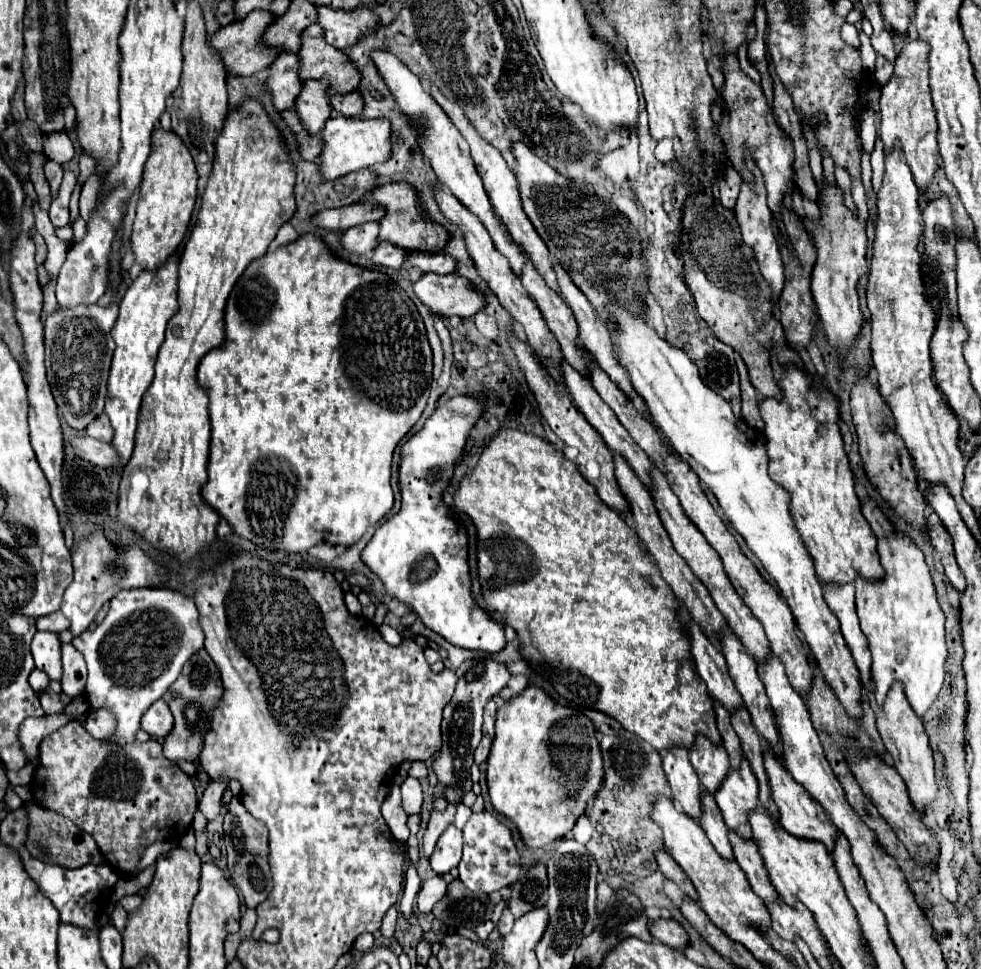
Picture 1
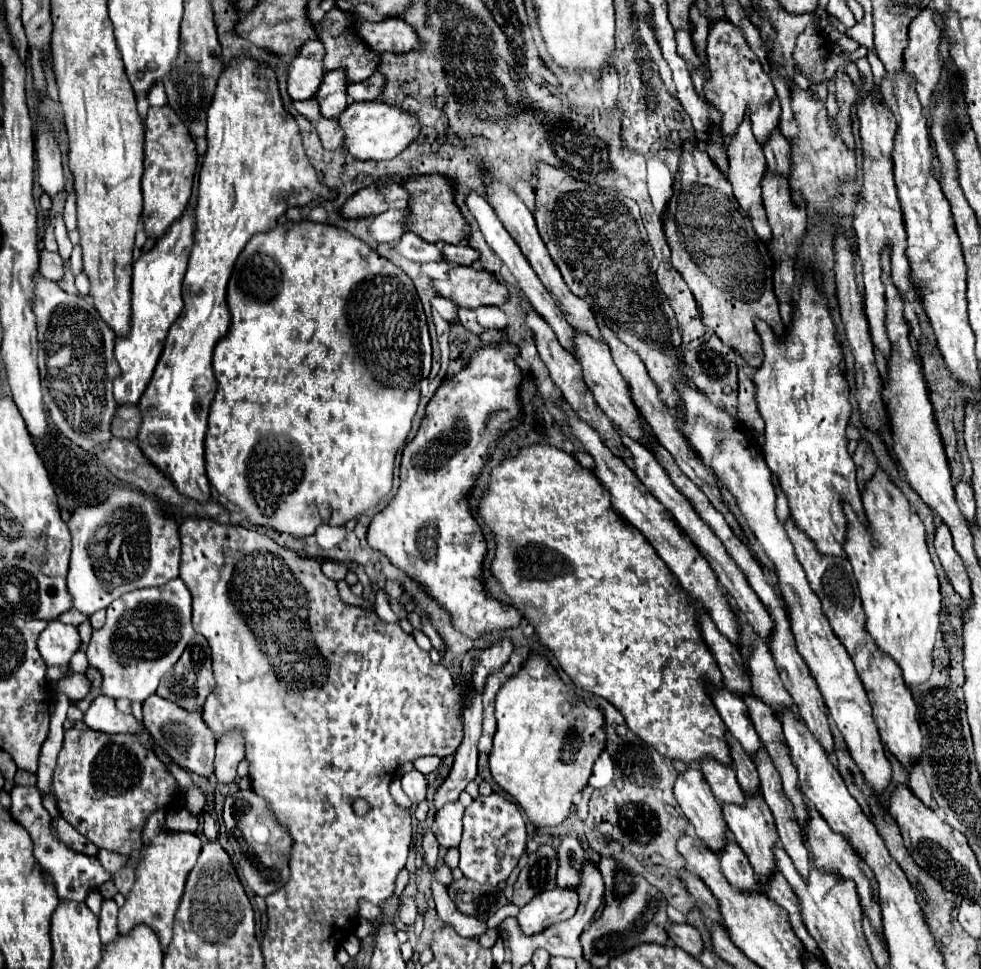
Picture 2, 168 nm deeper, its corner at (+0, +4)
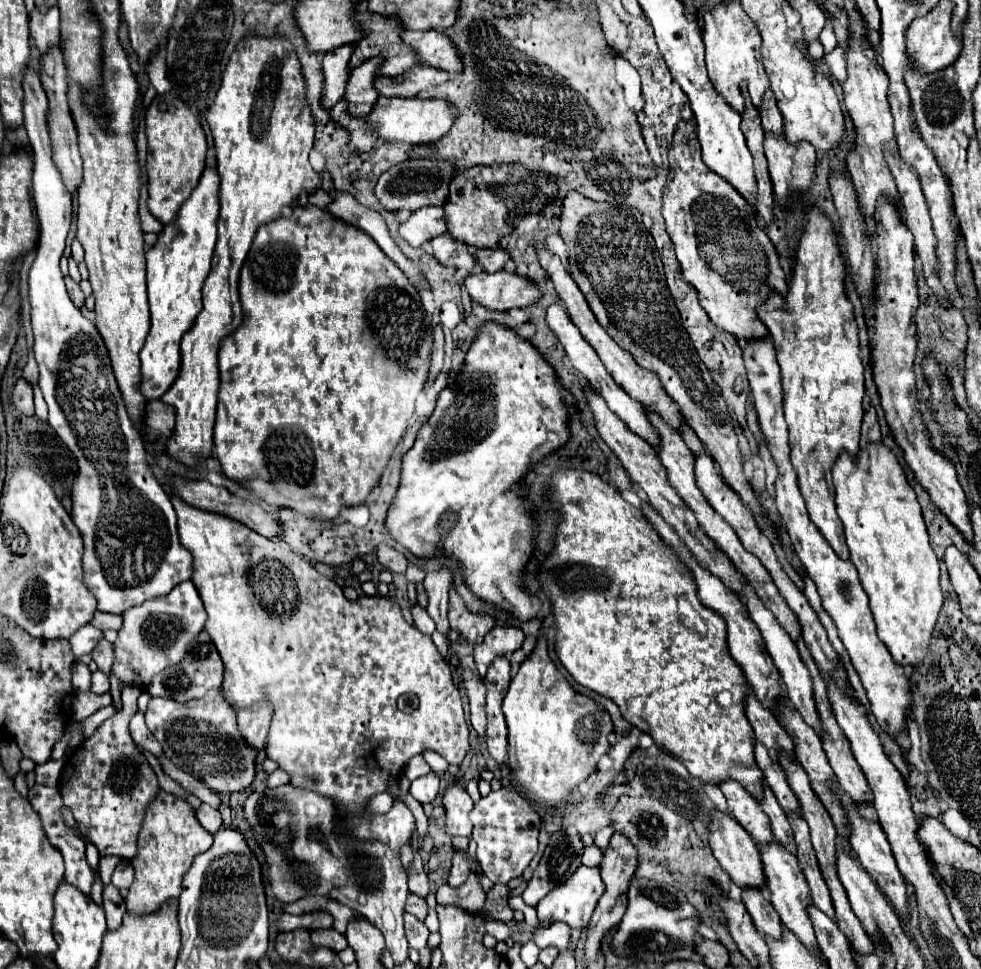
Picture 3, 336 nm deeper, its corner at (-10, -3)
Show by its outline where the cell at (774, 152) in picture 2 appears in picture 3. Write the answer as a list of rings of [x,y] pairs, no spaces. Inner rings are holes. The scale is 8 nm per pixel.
[[[768,91],[764,95],[764,103],[760,107],[760,117],[762,117],[762,127],[766,133],[774,135],[774,137],[784,137],[784,121],[782,121],[782,113],[776,107],[776,99],[774,93]]]

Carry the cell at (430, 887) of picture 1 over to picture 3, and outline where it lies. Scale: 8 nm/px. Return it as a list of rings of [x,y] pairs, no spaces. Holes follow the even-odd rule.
[[[456,851],[454,859],[452,859],[452,867],[450,867],[450,875],[448,875],[448,885],[452,887],[460,887],[466,883],[470,875],[470,863]]]

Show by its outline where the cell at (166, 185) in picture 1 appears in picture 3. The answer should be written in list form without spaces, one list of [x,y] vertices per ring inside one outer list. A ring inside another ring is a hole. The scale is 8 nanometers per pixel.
[[[158,95],[148,113],[146,113],[146,137],[148,137],[148,159],[146,159],[146,175],[148,175],[148,209],[162,223],[172,223],[182,207],[182,203],[190,197],[192,189],[196,189],[200,175],[206,165],[206,137],[200,127],[198,117],[174,95]]]

